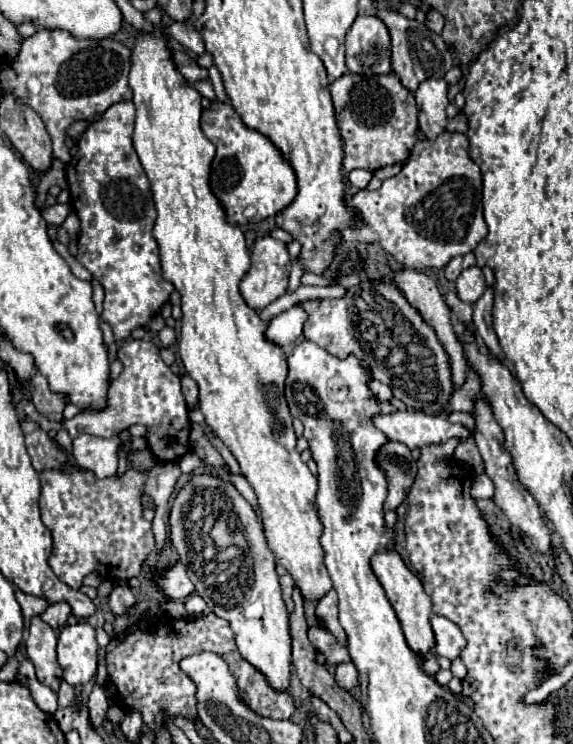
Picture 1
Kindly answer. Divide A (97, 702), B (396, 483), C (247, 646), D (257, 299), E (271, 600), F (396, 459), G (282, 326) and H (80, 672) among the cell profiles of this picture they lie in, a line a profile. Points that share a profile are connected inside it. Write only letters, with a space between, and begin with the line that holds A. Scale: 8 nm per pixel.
A
B F
C E
D
G
H

